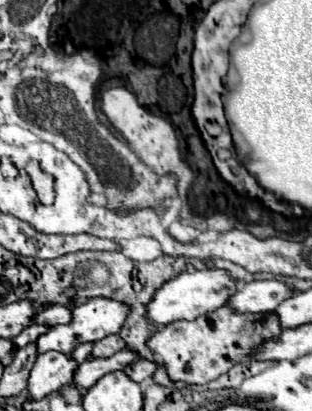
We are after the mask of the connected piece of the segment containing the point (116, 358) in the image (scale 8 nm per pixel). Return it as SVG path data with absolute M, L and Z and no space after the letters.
M119 351L113 357L107 359L93 359L93 361L85 361L81 363L75 373L73 373L73 385L75 387L83 387L85 391L91 389L103 375L113 373L113 371L121 371L125 365L137 361L137 357L129 357L129 353Z

